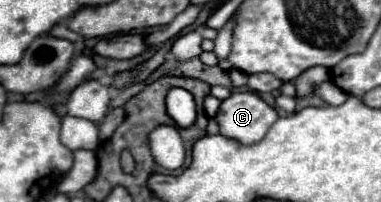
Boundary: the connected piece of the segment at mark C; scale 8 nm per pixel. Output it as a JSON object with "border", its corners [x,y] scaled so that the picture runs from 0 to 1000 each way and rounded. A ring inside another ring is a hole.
{"border":[[[612,455],[596,495],[585,495],[564,594],[575,604],[575,653],[601,673],[601,683],[622,683],[633,713],[664,713],[680,703],[701,644],[711,634],[711,614],[732,584],[727,545],[717,525],[706,525],[680,465],[669,455]]]}

